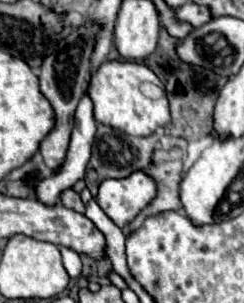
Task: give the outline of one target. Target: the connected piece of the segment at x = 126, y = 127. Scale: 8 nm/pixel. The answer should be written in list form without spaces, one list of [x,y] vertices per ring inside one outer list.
[[[121,60],[103,62],[91,74],[87,96],[95,106],[93,112],[97,122],[131,136],[149,136],[159,126],[165,126],[169,122],[169,102],[165,96],[165,88],[145,64]]]

